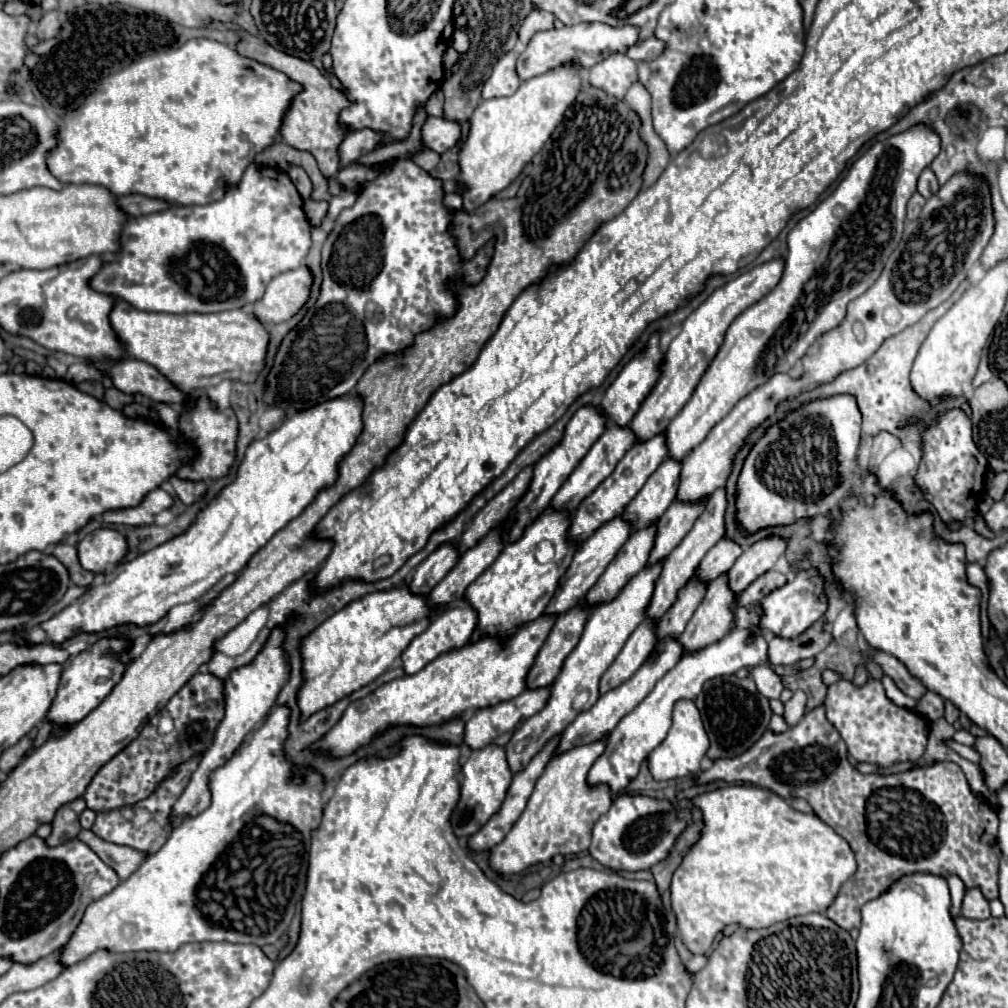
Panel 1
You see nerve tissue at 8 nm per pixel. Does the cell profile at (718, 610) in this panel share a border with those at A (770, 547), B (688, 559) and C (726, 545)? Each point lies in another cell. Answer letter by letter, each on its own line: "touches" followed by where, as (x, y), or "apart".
A: touches (730, 586)
B: apart
C: touches (717, 576)

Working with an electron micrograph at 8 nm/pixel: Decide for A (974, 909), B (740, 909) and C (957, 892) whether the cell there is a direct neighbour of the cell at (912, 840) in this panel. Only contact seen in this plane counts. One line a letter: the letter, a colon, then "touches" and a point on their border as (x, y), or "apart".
A: touches (980, 891)
B: touches (849, 846)
C: touches (959, 878)

